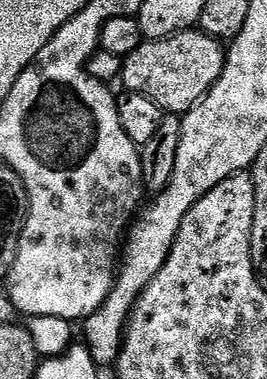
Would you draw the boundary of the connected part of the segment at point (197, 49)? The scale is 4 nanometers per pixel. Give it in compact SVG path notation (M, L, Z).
M199 28L183 30L180 34L172 34L168 38L146 40L141 46L134 48L134 52L130 52L130 56L123 59L119 81L124 82L123 89L127 93L141 94L146 96L146 100L154 100L154 104L158 104L164 114L183 116L208 95L210 88L222 74L225 53L221 39L203 34Z

